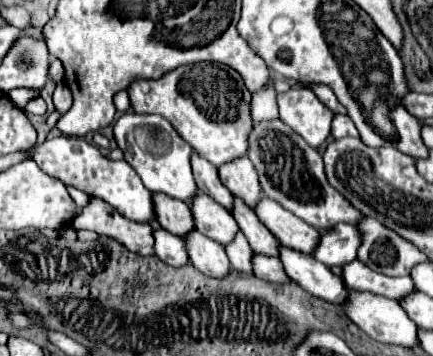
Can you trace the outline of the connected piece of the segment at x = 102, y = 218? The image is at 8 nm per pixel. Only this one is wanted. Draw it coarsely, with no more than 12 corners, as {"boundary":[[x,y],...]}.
{"boundary":[[101,199],[75,217],[143,257],[155,255],[153,227],[119,217]]}

